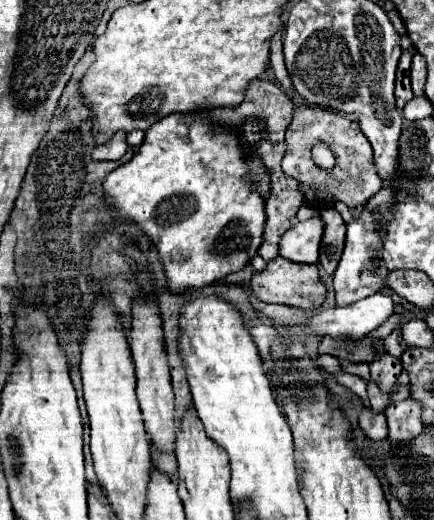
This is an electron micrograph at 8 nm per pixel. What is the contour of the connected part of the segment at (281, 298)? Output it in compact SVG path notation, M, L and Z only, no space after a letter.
M284 257L274 259L272 263L268 263L268 267L262 273L256 273L250 281L250 289L258 299L262 299L266 303L282 303L282 305L292 305L292 307L300 307L300 309L316 309L326 299L326 287L320 281L318 267L288 263Z

